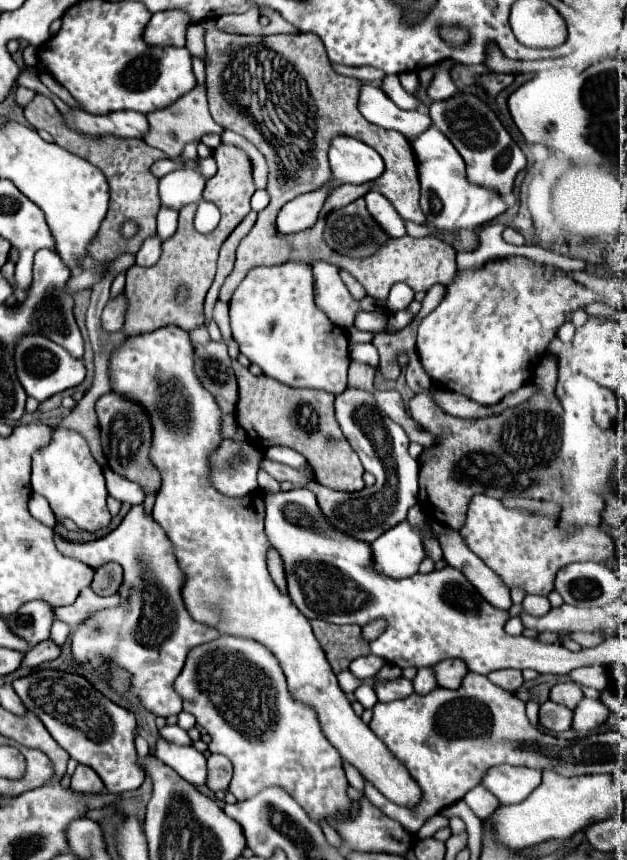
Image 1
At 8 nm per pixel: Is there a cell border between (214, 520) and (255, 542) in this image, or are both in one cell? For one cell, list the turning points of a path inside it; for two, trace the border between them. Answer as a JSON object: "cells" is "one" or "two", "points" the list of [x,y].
{"cells":"one","points":[[245,531]]}

